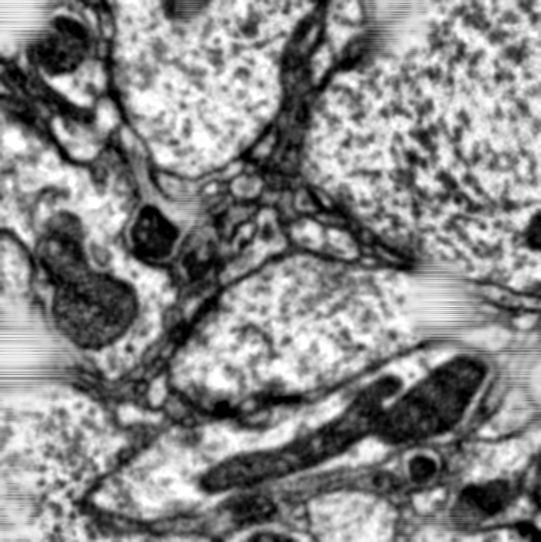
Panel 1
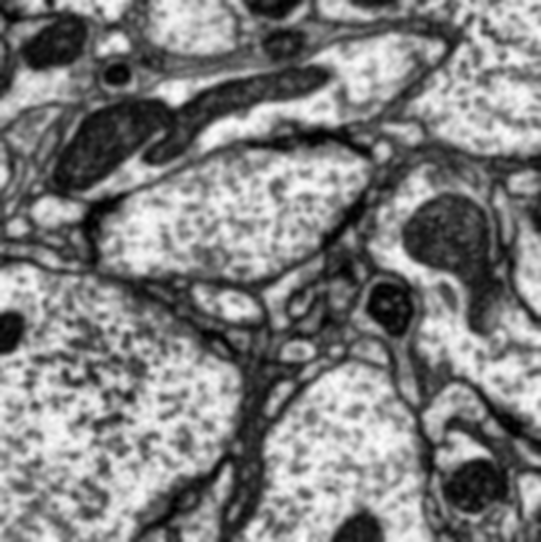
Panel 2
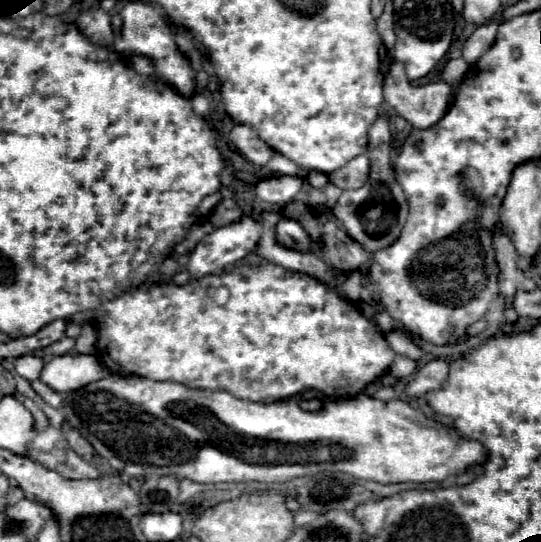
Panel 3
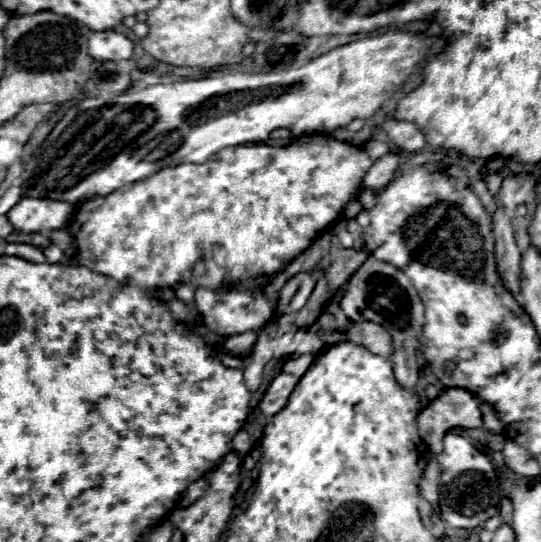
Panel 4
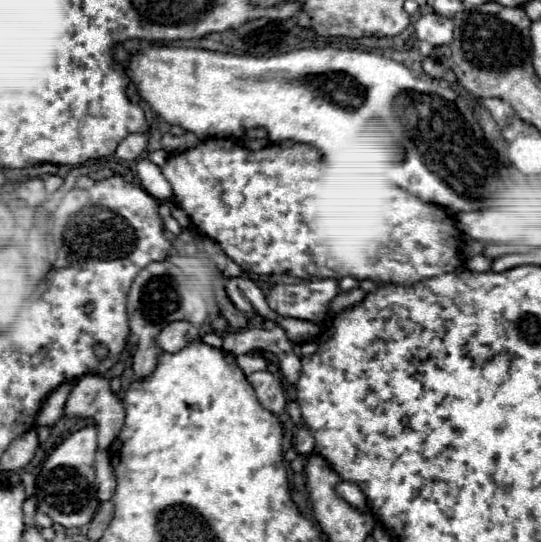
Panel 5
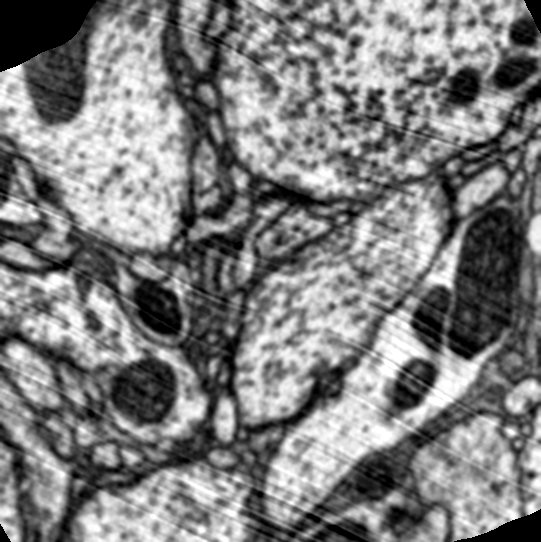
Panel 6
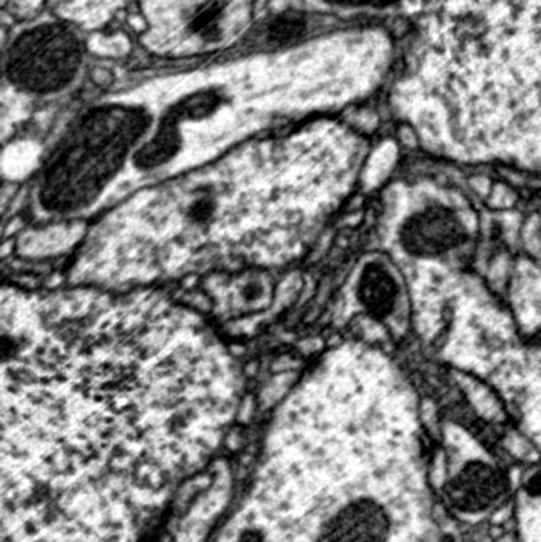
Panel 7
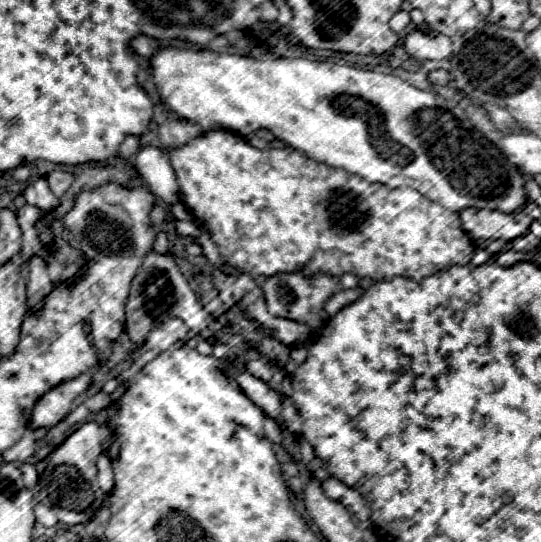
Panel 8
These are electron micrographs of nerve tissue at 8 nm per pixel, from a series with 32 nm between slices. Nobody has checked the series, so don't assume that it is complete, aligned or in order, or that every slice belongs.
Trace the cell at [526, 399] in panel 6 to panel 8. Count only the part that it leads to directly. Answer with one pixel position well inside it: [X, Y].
[425, 45]

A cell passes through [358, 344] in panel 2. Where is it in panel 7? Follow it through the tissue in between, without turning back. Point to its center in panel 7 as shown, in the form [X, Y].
[365, 328]

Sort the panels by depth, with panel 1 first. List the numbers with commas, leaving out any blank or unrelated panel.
1, 2, 3, 4, 5, 6, 7, 8

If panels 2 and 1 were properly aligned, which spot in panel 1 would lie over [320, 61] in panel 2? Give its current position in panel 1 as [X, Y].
[219, 494]

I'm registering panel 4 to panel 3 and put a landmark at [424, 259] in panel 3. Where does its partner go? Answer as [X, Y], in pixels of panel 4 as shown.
[424, 254]

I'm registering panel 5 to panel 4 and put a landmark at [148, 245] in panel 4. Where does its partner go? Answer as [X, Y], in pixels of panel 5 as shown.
[380, 249]

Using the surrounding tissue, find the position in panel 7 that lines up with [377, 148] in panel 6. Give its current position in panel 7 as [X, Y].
[107, 340]

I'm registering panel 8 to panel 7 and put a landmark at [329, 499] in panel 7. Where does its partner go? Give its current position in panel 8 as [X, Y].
[210, 509]

